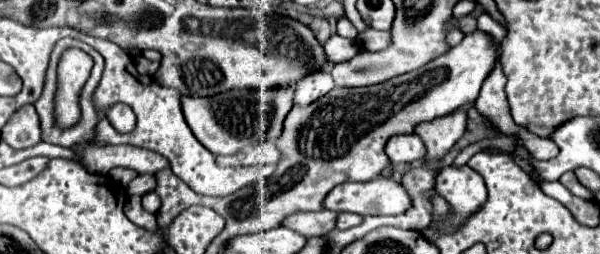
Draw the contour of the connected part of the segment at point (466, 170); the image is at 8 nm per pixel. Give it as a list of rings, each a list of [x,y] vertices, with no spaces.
[[[444,167],[436,179],[436,191],[450,205],[450,213],[436,221],[436,227],[444,233],[464,225],[487,200],[483,177],[470,167]]]

